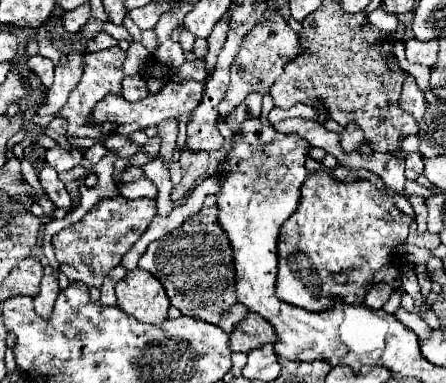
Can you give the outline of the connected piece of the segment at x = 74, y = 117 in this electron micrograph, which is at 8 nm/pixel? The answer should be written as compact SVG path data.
M118 46L102 50L102 52L92 52L92 54L84 56L86 68L84 68L82 80L70 92L70 98L68 98L66 106L62 108L62 114L58 114L60 118L66 120L68 134L84 136L84 138L100 138L102 136L102 126L90 124L90 114L92 114L96 102L100 102L106 94L120 94L122 80L124 80L124 70L122 70L124 60L126 60L126 52L122 52Z

